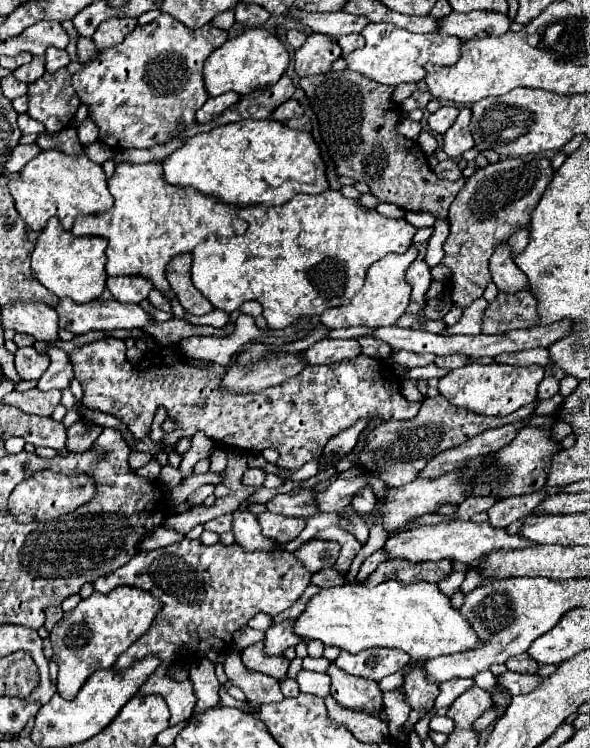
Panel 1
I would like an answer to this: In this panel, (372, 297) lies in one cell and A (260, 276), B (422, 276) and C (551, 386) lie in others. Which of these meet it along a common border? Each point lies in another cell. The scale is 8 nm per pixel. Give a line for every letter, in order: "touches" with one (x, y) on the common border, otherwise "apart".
A: touches (365, 278)
B: touches (408, 283)
C: apart

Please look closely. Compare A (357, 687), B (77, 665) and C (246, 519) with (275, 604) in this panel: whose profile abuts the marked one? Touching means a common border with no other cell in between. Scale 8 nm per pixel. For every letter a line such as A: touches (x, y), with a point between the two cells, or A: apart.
A: apart
B: touches (151, 622)
C: touches (258, 551)

